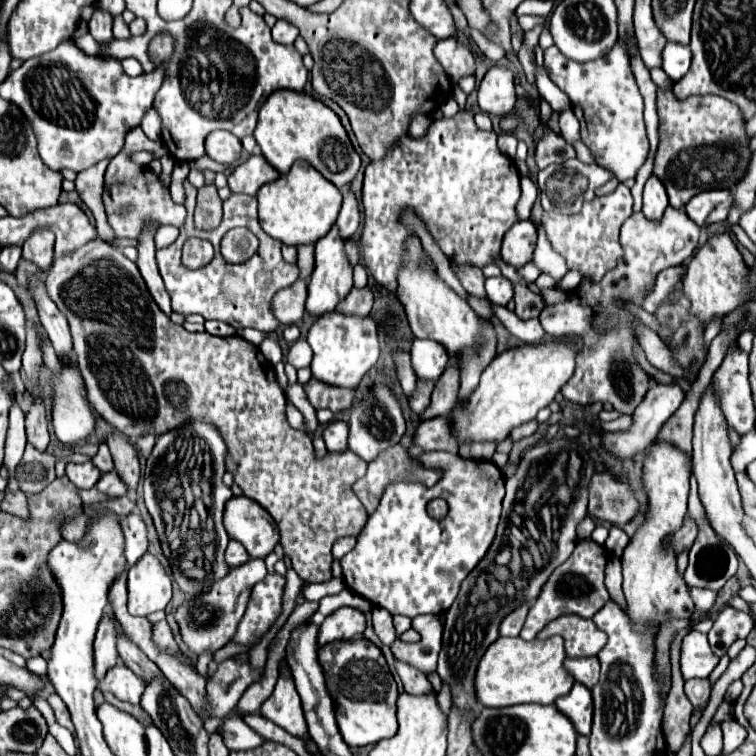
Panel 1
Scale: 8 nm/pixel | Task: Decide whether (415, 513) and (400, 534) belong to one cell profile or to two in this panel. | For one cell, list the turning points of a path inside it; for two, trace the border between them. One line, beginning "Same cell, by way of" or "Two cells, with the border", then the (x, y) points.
Same cell, by way of (412, 526)

